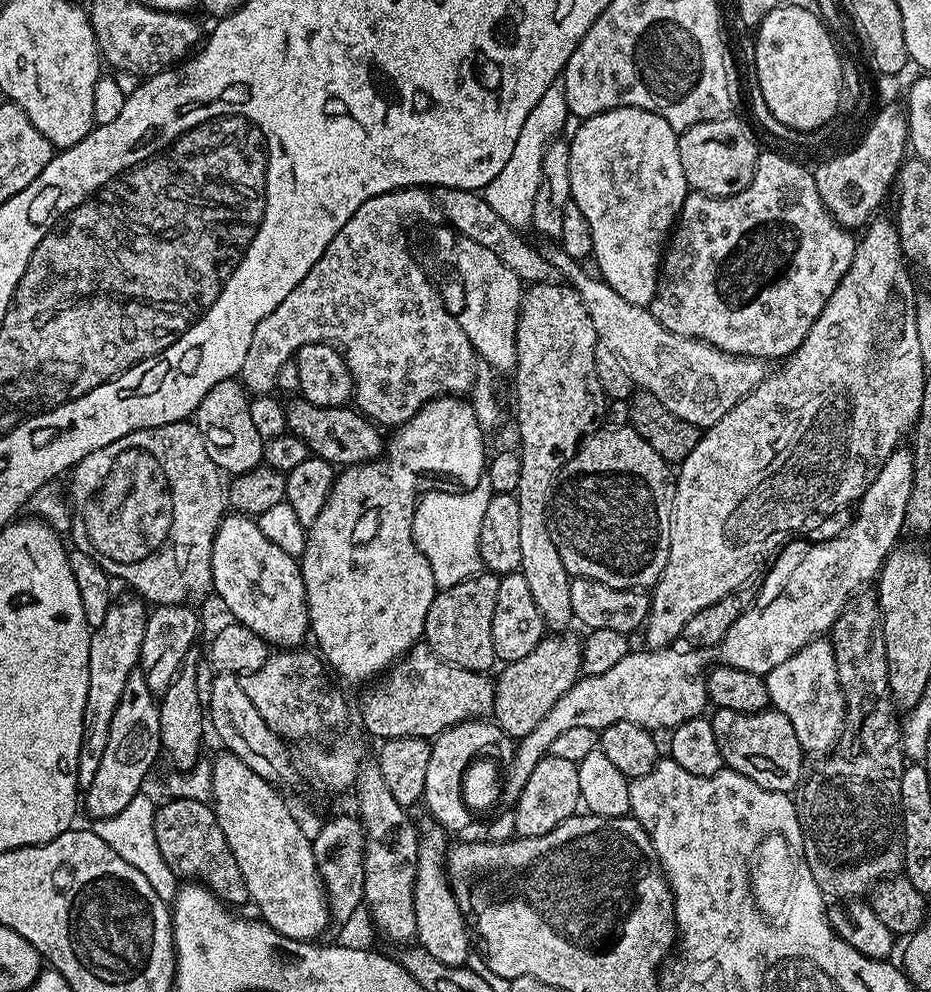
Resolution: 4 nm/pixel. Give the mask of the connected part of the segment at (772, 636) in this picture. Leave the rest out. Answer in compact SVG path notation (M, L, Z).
M901 446L890 454L890 458L886 458L884 464L880 465L879 474L855 505L856 517L852 521L847 521L844 532L829 540L813 543L797 560L792 560L790 553L781 551L771 561L772 569L770 564L767 571L763 573L764 581L761 582L752 605L749 608L747 605L734 622L734 626L726 630L726 638L722 638L718 646L719 663L731 664L738 670L767 677L768 672L774 670L774 666L782 666L782 662L786 662L786 658L802 650L802 646L806 646L811 640L821 639L831 629L832 623L836 621L848 601L865 586L871 585L880 575L880 567L884 565L888 553L897 547L901 539L899 536L904 532L906 502L910 502L910 486L913 482L912 454L907 447Z

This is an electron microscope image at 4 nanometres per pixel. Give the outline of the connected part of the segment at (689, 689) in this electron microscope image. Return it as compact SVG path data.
M669 646L639 650L640 652L629 651L628 656L622 658L622 662L610 666L606 674L581 675L576 684L570 686L570 690L561 692L554 706L550 706L550 714L546 714L546 718L542 718L542 722L538 722L538 726L534 726L530 734L519 737L507 761L509 764L503 781L503 803L515 805L530 774L534 774L534 766L538 766L543 756L549 755L554 738L558 738L558 734L566 730L575 730L577 726L599 730L614 726L614 722L634 722L639 728L649 730L671 730L682 722L701 715L705 711L704 707L709 707L710 704L704 677L705 653L700 650L675 652L676 650Z

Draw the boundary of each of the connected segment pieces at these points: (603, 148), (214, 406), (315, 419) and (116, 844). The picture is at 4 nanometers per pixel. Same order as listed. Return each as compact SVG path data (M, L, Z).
M612 108L609 112L599 112L596 116L587 117L581 124L584 125L573 136L570 136L570 190L572 191L571 203L576 204L578 210L586 214L586 222L590 222L591 259L596 260L597 266L600 267L599 279L607 282L610 290L615 290L621 298L626 298L626 302L634 302L634 306L648 308L656 296L656 283L660 280L660 265L664 259L670 233L682 210L684 199L688 197L690 191L686 182L686 174L682 174L682 162L678 159L678 142L676 141L678 133L670 126L670 122L666 122L666 118L641 108Z
M239 379L223 380L202 398L194 413L194 423L206 442L206 454L210 454L216 467L229 477L254 470L264 459L265 440L250 418L249 399Z
M303 398L286 408L288 414L288 432L306 442L311 455L330 462L333 466L351 466L353 464L371 464L381 459L386 448L386 440L380 437L381 429L367 416L361 416L355 407L323 408L314 406L314 402Z
M140 793L130 800L128 805L118 814L111 815L110 818L93 821L92 830L120 858L125 859L134 869L146 875L146 880L154 888L164 903L170 904L176 899L179 881L172 868L164 860L162 853L158 849L156 834L154 832L154 820L156 814L156 804L153 803L145 793Z

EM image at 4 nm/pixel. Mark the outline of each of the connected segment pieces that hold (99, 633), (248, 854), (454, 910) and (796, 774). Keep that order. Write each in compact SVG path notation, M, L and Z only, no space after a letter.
M117 599L106 614L106 622L95 628L90 638L90 682L86 690L84 733L78 758L78 782L81 786L94 782L94 774L98 774L98 762L102 762L102 750L106 750L106 738L110 734L114 710L118 710L118 698L122 698L126 678L137 671L140 663L142 634L146 634L148 612L144 600L132 599L134 600Z
M220 750L220 753L216 756L216 761L211 761L210 769L212 771L212 796L210 805L213 811L216 812L218 825L222 826L222 833L226 836L226 842L229 843L229 848L233 852L234 859L242 872L244 885L246 886L246 890L249 891L251 903L253 905L256 903L256 908L260 911L260 913L258 913L259 919L263 921L263 923L270 925L278 934L282 934L291 940L315 941L317 937L319 937L316 935L318 935L327 924L330 924L328 898L324 895L324 883L320 880L320 875L316 869L316 863L314 862L312 841L308 840L305 834L302 834L302 830L298 828L298 823L291 817L289 803L276 793L279 791L277 791L273 785L263 780L254 770L250 770L250 766L246 766L246 762L242 762L242 758L238 758L233 752Z
M432 822L429 825L429 828L419 829L420 845L414 882L414 918L417 922L415 939L419 947L434 954L438 962L446 966L464 966L467 965L470 955L470 948L468 948L470 929L468 921L464 919L462 910L454 898L452 888L448 885L446 861L450 836L439 824Z
M716 708L713 713L710 719L714 726L714 738L718 738L718 750L722 750L724 763L731 771L758 782L758 786L766 790L792 794L799 789L806 772L806 753L786 714L775 710L735 712L725 708Z

